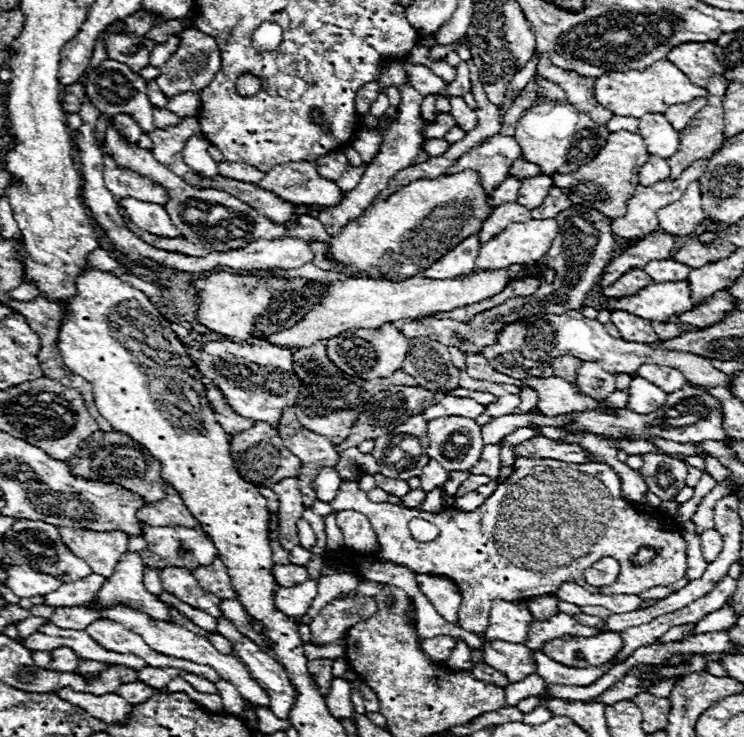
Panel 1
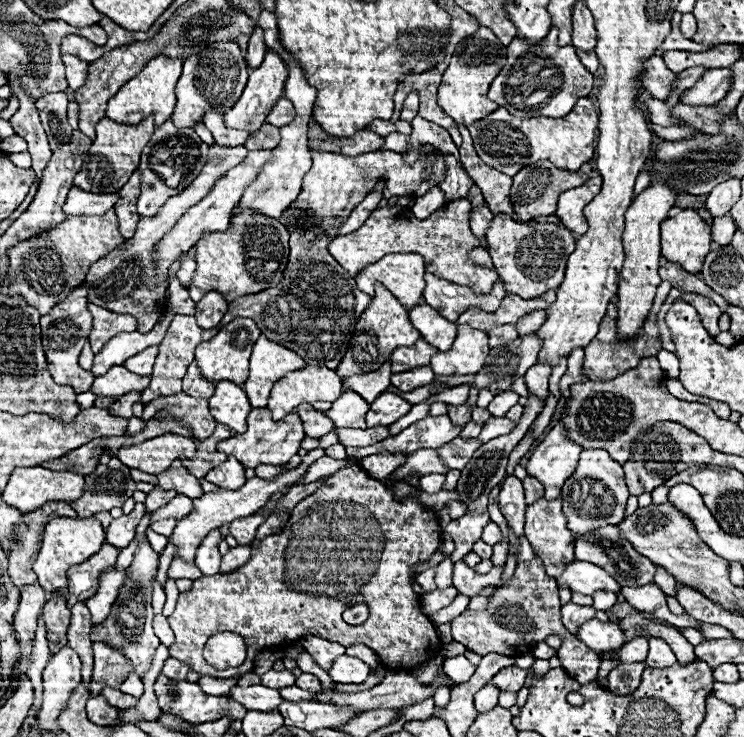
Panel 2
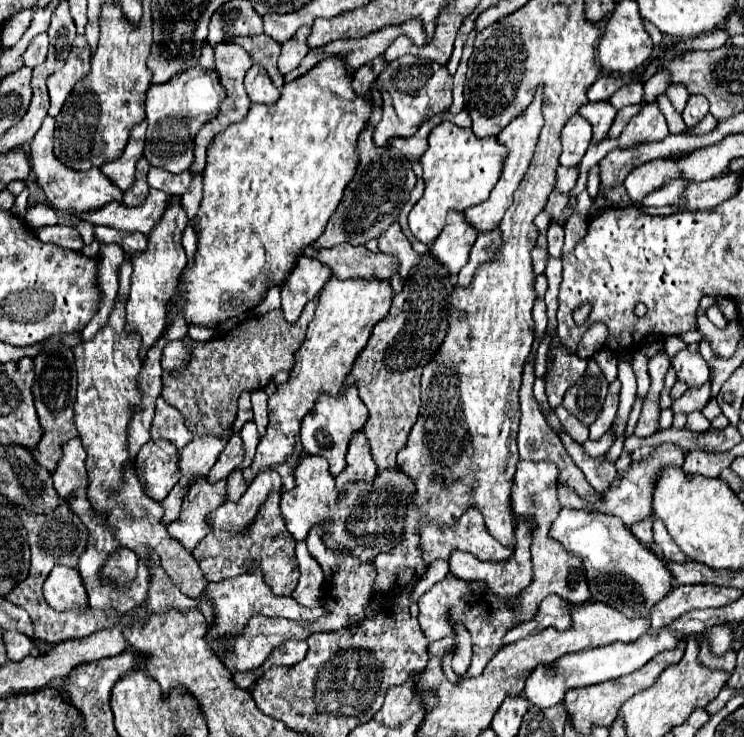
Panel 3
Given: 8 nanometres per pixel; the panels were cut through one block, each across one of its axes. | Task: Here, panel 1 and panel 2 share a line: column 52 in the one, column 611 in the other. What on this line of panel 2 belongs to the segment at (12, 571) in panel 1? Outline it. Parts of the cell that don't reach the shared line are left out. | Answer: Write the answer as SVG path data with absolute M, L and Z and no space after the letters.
M574 560L566 566L566 570L556 578L558 586L566 586L572 592L592 596L596 590L612 590L620 592L618 582L600 566L594 566L590 562Z

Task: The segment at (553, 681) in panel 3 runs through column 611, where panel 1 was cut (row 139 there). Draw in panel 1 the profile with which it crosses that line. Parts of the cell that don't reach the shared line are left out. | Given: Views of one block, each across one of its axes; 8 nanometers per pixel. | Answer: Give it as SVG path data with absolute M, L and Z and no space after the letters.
M644 114L644 118L640 118L638 132L642 134L652 156L670 158L678 150L680 134L674 130L664 114Z

